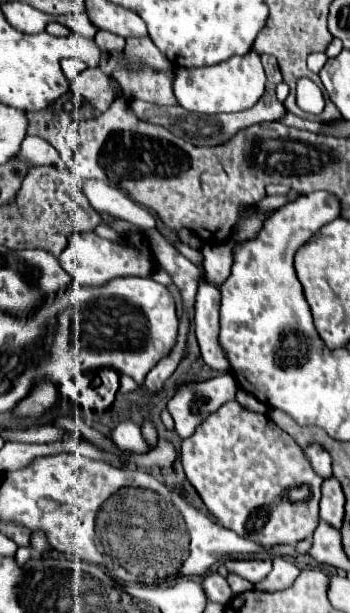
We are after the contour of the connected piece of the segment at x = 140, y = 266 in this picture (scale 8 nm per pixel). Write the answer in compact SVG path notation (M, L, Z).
M73 233L67 241L67 247L63 249L61 267L79 283L83 285L105 285L107 281L115 277L127 277L127 275L139 275L149 277L155 271L155 259L151 253L149 239L143 233L137 233L133 237L123 237L119 241L103 239L95 233Z

